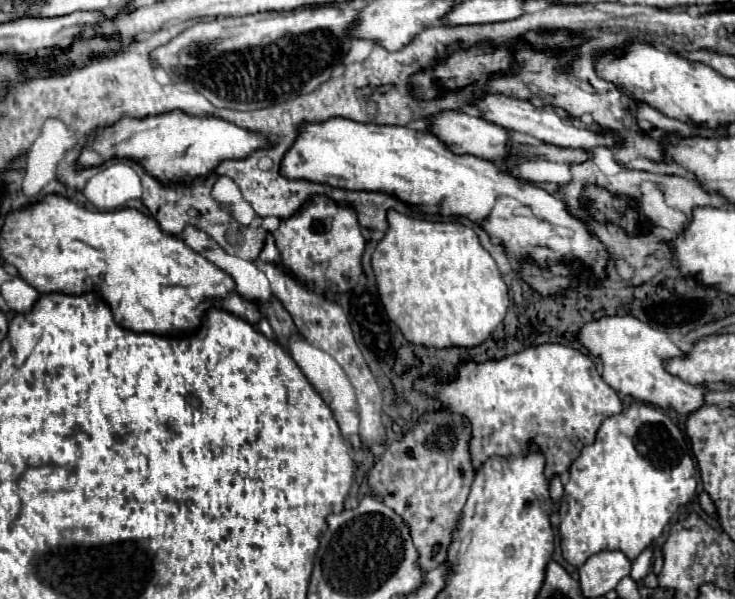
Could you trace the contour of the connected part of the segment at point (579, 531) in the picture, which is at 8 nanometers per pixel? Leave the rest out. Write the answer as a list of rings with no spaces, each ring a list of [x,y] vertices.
[[[631,403],[619,415],[613,415],[605,419],[605,423],[601,423],[595,441],[583,447],[581,455],[569,469],[569,479],[559,509],[559,539],[563,557],[575,567],[581,567],[591,555],[607,549],[619,549],[629,559],[635,559],[661,535],[663,527],[671,521],[681,505],[695,501],[695,487],[697,469],[679,427],[661,409],[649,403]]]

